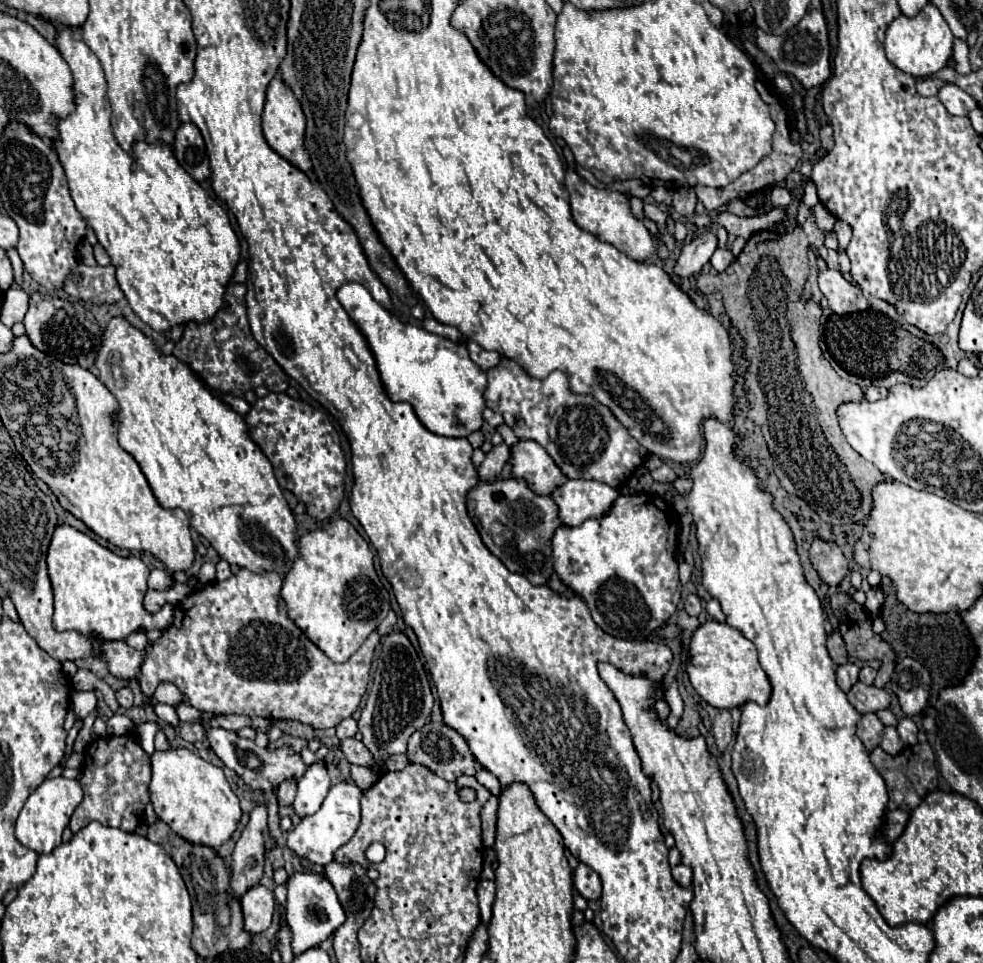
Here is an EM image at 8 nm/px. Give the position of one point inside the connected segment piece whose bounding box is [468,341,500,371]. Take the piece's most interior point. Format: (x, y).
(484, 359)

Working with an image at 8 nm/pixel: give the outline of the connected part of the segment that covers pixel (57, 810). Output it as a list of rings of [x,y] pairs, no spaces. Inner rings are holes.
[[[54,777],[54,779],[46,779],[24,803],[20,817],[16,819],[16,837],[22,845],[42,853],[50,853],[54,847],[58,847],[62,843],[62,831],[68,827],[70,817],[74,813],[74,809],[82,803],[82,787],[78,781],[74,779],[66,779],[66,777]]]

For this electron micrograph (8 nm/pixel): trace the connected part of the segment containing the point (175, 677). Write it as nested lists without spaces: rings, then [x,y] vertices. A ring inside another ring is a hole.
[[[240,569],[226,581],[216,581],[200,591],[192,591],[182,605],[174,607],[172,625],[152,647],[146,649],[146,655],[142,657],[138,677],[142,693],[150,697],[158,683],[168,681],[174,683],[186,701],[202,713],[294,719],[314,729],[330,729],[342,719],[352,717],[370,681],[370,665],[374,649],[380,643],[380,633],[370,633],[370,637],[346,663],[334,663],[288,617],[280,591],[282,579],[276,573],[256,575],[248,569]]]

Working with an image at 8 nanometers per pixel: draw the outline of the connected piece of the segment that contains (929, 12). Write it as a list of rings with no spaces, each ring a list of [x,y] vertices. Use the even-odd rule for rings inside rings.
[[[928,3],[916,17],[908,19],[908,17],[898,17],[892,21],[892,25],[886,31],[886,41],[884,41],[884,49],[886,49],[886,57],[888,61],[918,79],[928,79],[930,75],[942,71],[948,65],[948,59],[952,57],[952,43],[954,37],[944,21],[944,17],[940,15],[938,7]]]

